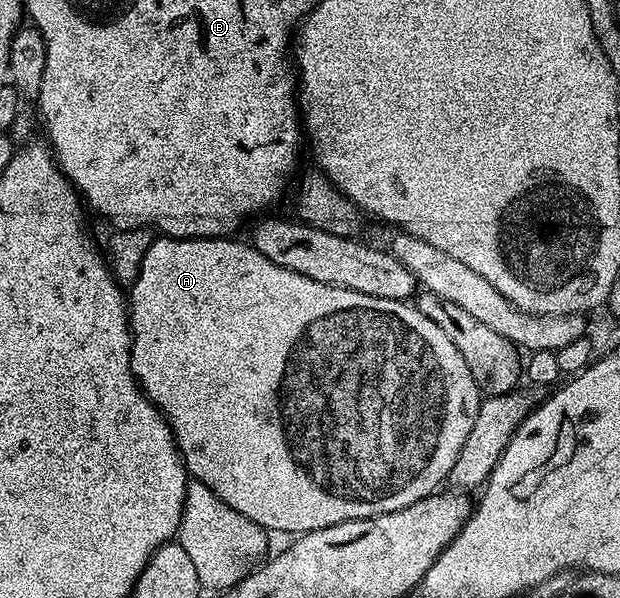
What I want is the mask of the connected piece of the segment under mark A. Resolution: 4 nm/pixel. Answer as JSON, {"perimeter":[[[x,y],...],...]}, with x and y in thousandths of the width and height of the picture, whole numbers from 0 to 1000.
{"perimeter":[[[250,398],[227,438],[226,457],[221,458],[218,475],[210,477],[208,482],[208,540],[211,543],[211,617],[234,661],[269,701],[269,711],[276,714],[276,724],[282,729],[282,742],[289,749],[289,761],[295,764],[295,779],[302,784],[306,801],[327,806],[331,813],[340,816],[344,826],[356,839],[368,843],[384,860],[405,868],[415,880],[429,885],[437,893],[442,890],[487,893],[529,883],[558,870],[587,870],[597,863],[627,860],[634,853],[666,846],[666,839],[697,828],[719,804],[737,773],[737,759],[744,759],[744,746],[750,746],[750,732],[756,732],[756,719],[763,719],[763,699],[769,699],[776,657],[769,639],[763,639],[763,625],[756,625],[756,612],[750,612],[750,599],[744,599],[744,585],[737,585],[737,579],[724,572],[721,560],[694,532],[685,532],[685,525],[679,525],[668,507],[627,498],[602,498],[576,485],[556,485],[539,482],[535,475],[524,472],[505,472],[505,465],[492,465],[492,458],[479,458],[473,452],[460,452],[460,445],[447,445],[447,438],[434,438],[427,425],[416,421],[403,406],[390,408],[385,398],[345,401]]]}

